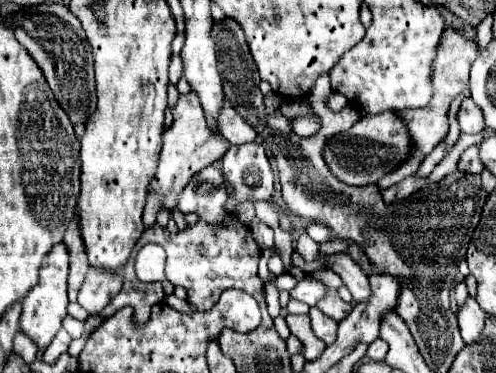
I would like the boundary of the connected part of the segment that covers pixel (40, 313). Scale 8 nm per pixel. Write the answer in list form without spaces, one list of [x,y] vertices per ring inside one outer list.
[[[55,245],[55,249],[51,249],[51,253],[43,259],[43,265],[39,269],[39,283],[23,299],[19,325],[21,325],[21,331],[31,341],[35,341],[39,351],[47,349],[47,345],[61,329],[61,321],[67,315],[67,273],[69,273],[69,253],[65,245]]]

